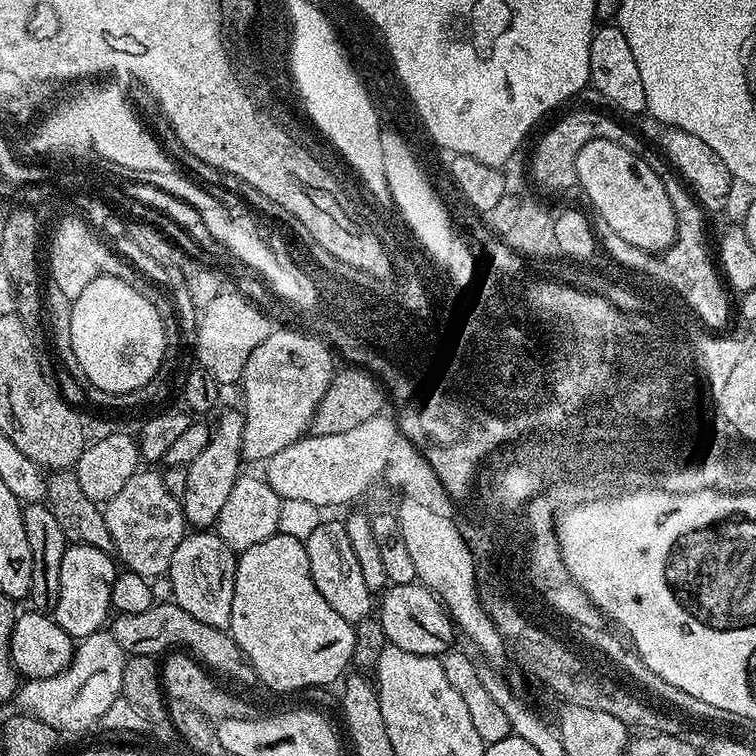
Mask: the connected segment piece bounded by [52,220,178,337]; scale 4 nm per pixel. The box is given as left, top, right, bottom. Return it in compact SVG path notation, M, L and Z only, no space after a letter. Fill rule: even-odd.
M67 220L60 227L60 231L56 233L55 244L52 251L52 267L59 281L60 288L68 293L68 297L74 296L78 298L78 294L82 294L82 290L86 290L86 286L90 286L90 282L94 282L100 276L109 276L110 278L118 278L122 282L126 282L126 286L134 286L134 290L138 290L138 294L142 294L146 298L146 302L150 302L150 306L154 306L154 310L158 310L162 322L164 323L164 334L167 337L177 335L176 313L173 308L173 301L163 292L159 283L153 283L143 273L136 269L132 264L128 263L124 257L108 248L99 240L96 228L89 228L85 223L77 223L76 220Z

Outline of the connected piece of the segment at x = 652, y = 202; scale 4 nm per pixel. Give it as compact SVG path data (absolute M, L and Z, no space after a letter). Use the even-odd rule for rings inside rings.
M609 140L586 142L577 156L577 185L584 187L605 226L629 249L641 248L641 253L659 254L675 242L676 219L670 194L666 194L666 186L662 186L658 174L630 150Z

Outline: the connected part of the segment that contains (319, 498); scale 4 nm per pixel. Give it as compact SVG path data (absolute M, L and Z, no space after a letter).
M386 414L367 419L345 433L314 436L305 434L286 450L278 450L266 461L266 479L281 501L310 502L321 510L340 506L360 497L384 476L392 438L399 432L393 417Z

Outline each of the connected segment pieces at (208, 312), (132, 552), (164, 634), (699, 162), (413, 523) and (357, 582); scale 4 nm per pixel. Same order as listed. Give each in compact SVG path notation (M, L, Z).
M223 290L214 298L214 302L210 306L206 306L205 309L198 312L194 331L194 338L196 338L195 363L206 369L221 386L228 386L235 380L237 383L244 375L244 367L250 358L250 354L254 354L254 350L258 350L258 346L262 346L262 342L266 342L266 338L273 330L273 321L265 316L264 311L256 307L247 296L236 290L233 290L233 292Z
M144 471L135 472L130 482L103 505L104 517L119 563L134 574L163 577L170 566L170 558L174 558L174 550L178 550L178 542L186 535L184 506L177 496L166 490L159 471Z
M154 602L150 610L142 610L138 614L119 614L111 621L110 631L114 642L122 646L125 654L156 658L169 650L183 650L201 661L205 668L221 677L224 675L232 680L250 680L250 682L256 680L256 672L242 654L238 642L234 642L231 631L206 626L206 622L198 622L194 614L186 614L182 606L174 602L167 603Z
M651 116L643 117L640 122L638 130L643 139L654 143L659 148L661 155L689 184L701 207L710 212L711 210L716 212L722 209L728 200L732 187L734 187L732 176L726 169L726 164L722 162L722 158L718 157L718 154L711 150L710 146L706 145L706 142L703 142L702 139L681 128L670 127Z
M413 498L402 500L404 501L401 502L400 509L395 509L394 514L402 526L402 536L406 538L406 546L410 550L410 555L412 555L416 580L440 597L444 607L448 609L449 615L454 619L455 625L462 632L464 630L473 642L480 647L480 656L485 661L499 662L498 660L506 656L506 645L498 634L494 622L486 614L484 605L480 603L478 583L476 584L476 564L478 564L478 560L477 557L472 555L472 549L468 548L466 542L463 541L462 534L456 528L455 519L450 517L441 518Z
M321 519L318 527L304 540L306 558L310 558L310 574L318 594L326 598L327 604L342 614L342 618L357 622L371 617L374 612L374 593L368 589L362 578L362 569L358 567L358 554L354 554L354 545L350 543L350 534L346 534L343 519Z

